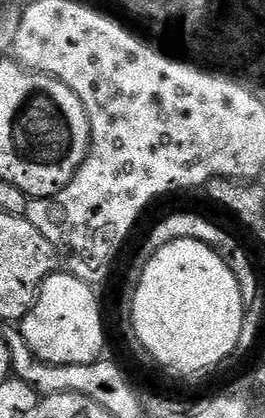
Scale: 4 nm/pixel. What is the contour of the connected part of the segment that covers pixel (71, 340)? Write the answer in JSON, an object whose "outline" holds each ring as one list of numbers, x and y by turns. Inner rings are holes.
{"outline":[[58,270,40,288,38,298,24,319,19,321,20,333,30,350,42,362,78,366,101,359,104,348,104,320,100,317,97,289,67,270]]}

